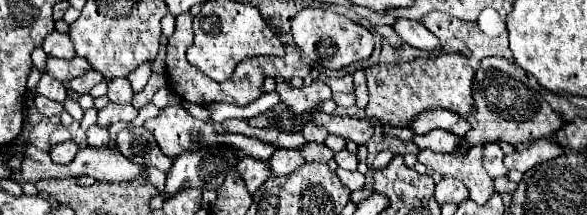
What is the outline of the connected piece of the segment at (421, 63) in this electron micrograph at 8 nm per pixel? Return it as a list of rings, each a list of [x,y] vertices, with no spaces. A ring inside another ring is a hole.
[[[439,53],[431,57],[417,57],[405,63],[377,63],[365,67],[369,103],[365,115],[381,125],[407,127],[419,113],[427,109],[449,109],[461,117],[473,111],[473,79],[475,69],[461,53]]]

